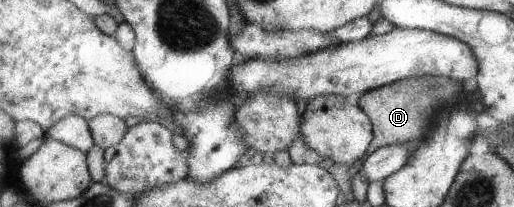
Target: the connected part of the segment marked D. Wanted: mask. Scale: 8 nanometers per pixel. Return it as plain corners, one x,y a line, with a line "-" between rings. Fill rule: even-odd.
416,76
367,91
361,95
357,104
372,118
375,136
362,159
352,163
347,170
347,180
352,184
354,175
360,171
363,161
381,147
402,144
410,140
424,140
427,127
438,110
455,106
458,97
462,99
462,85
446,76

